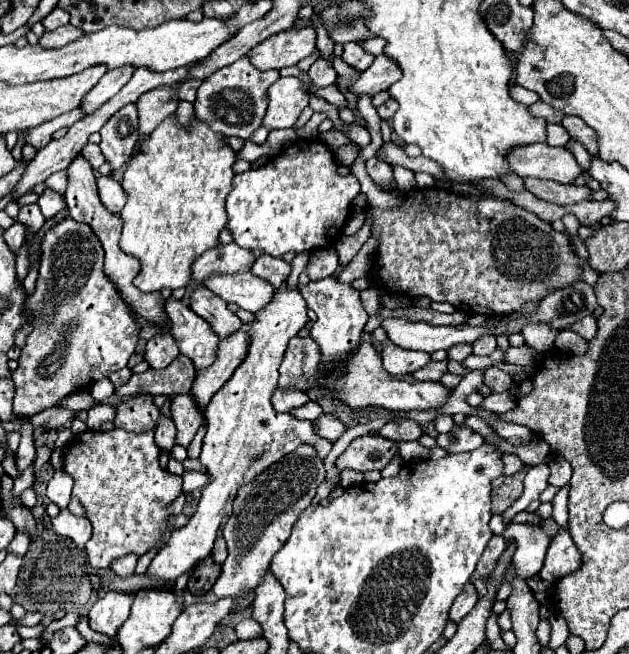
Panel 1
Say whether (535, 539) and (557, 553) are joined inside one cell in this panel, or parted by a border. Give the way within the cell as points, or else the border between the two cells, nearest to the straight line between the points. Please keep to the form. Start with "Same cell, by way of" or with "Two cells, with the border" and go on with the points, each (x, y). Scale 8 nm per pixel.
Two cells, with the border (539, 575), (540, 570), (544, 565), (546, 552), (548, 546), (550, 545), (551, 538)

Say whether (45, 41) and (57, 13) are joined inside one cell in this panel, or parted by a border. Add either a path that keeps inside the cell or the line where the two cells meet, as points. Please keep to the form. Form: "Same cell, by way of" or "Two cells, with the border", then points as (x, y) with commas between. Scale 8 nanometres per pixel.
Two cells, with the border (46, 31), (53, 32), (54, 30), (57, 30), (58, 28), (61, 28), (62, 26), (65, 26), (66, 24), (70, 23)

